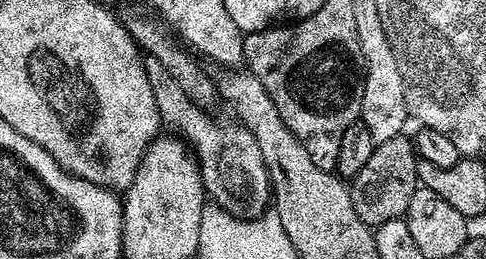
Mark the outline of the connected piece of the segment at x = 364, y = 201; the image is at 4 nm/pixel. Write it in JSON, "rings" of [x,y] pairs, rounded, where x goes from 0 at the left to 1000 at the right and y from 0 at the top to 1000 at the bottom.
{"rings":[[[833,517],[796,533],[796,548],[770,568],[755,641],[747,641],[747,656],[739,656],[739,672],[724,680],[718,710],[730,826],[739,826],[739,842],[747,842],[751,865],[774,873],[831,838],[837,795],[846,795],[846,749],[854,749],[854,734],[862,722],[860,614],[848,537]]]}

